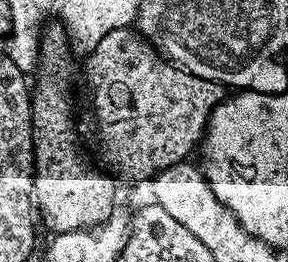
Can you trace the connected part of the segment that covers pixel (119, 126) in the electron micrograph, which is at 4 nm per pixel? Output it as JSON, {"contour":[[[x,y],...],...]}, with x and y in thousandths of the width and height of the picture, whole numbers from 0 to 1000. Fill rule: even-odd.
{"contour":[[[455,103],[382,115],[382,130],[368,130],[368,145],[354,145],[354,160],[340,160],[340,176],[316,187],[302,202],[302,214],[306,233],[292,244],[292,305],[306,317],[309,344],[319,347],[319,412],[333,424],[333,534],[347,546],[351,603],[378,626],[372,637],[392,660],[434,656],[438,668],[462,672],[472,687],[503,683],[500,691],[510,691],[517,679],[538,672],[542,660],[576,649],[608,626],[649,615],[663,599],[653,592],[677,565],[684,576],[688,553],[698,546],[708,515],[708,492],[722,481],[729,435],[747,420],[750,401],[778,385],[785,363],[781,324],[729,305],[705,305],[701,294],[681,294],[674,279],[649,275],[639,260],[587,237],[483,122],[462,115]]]}

